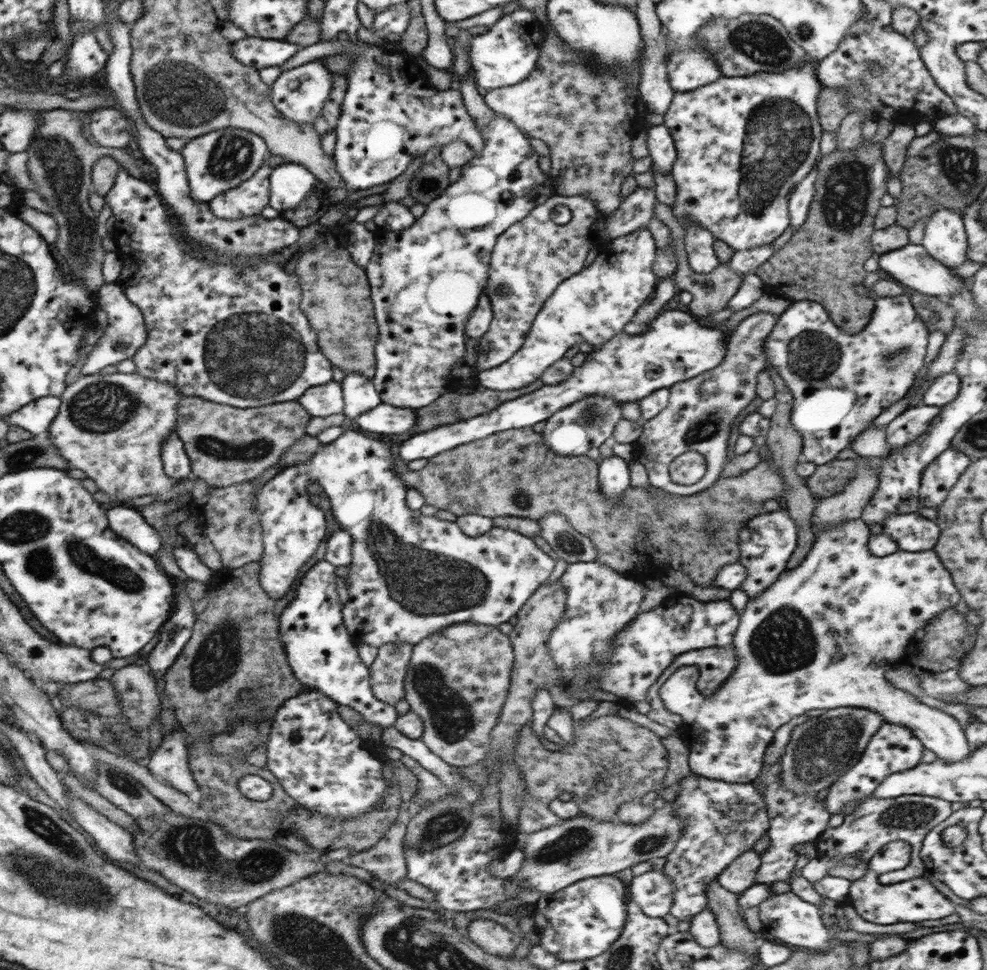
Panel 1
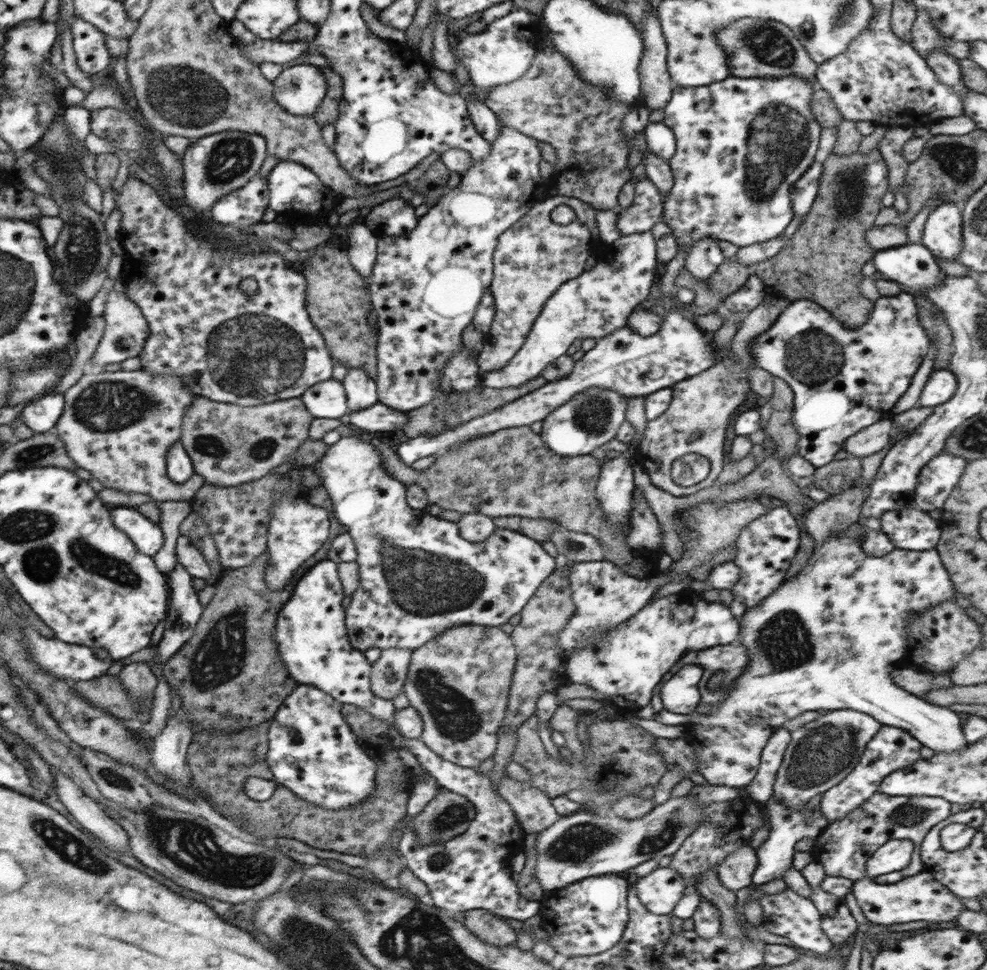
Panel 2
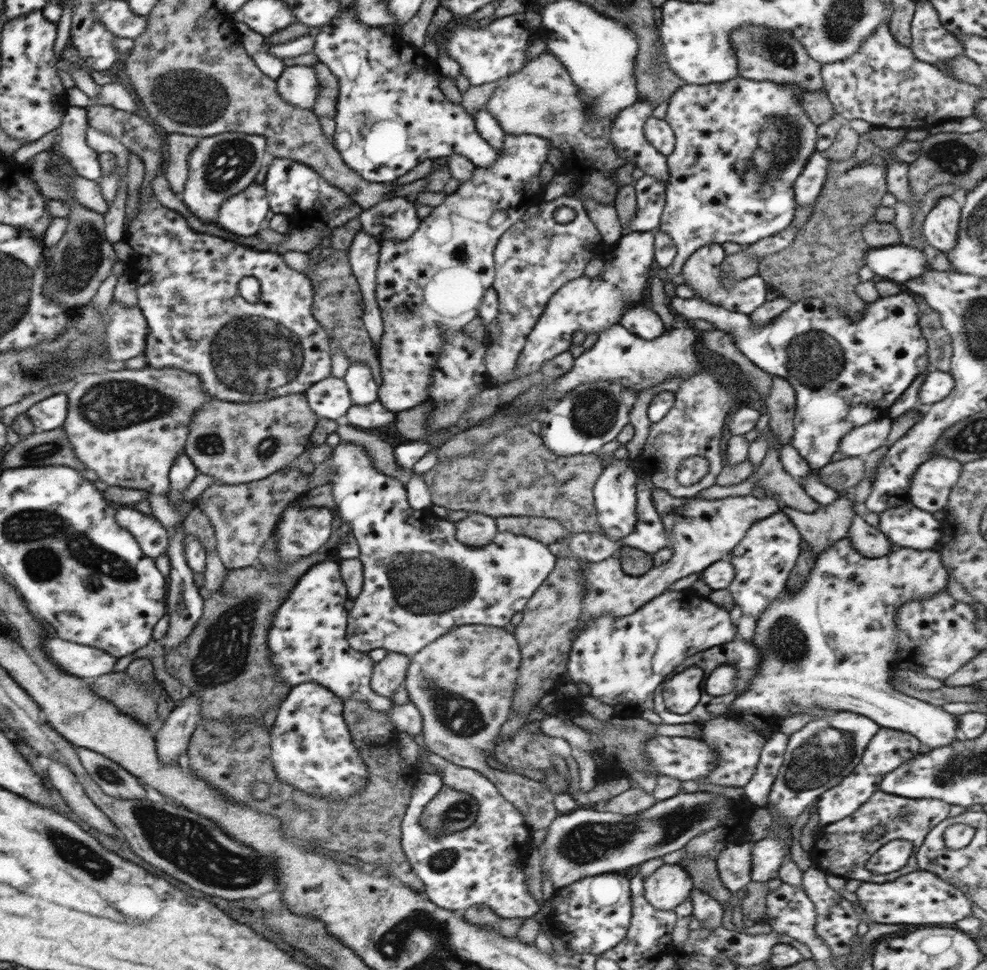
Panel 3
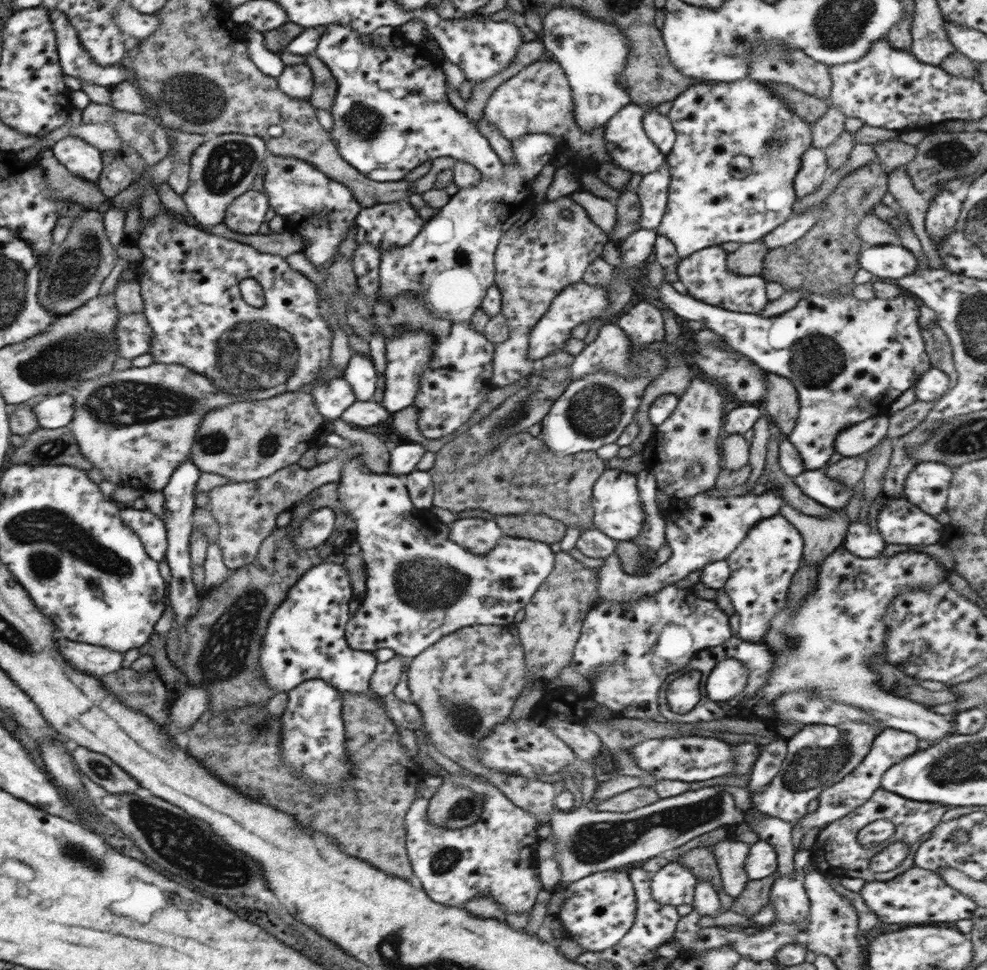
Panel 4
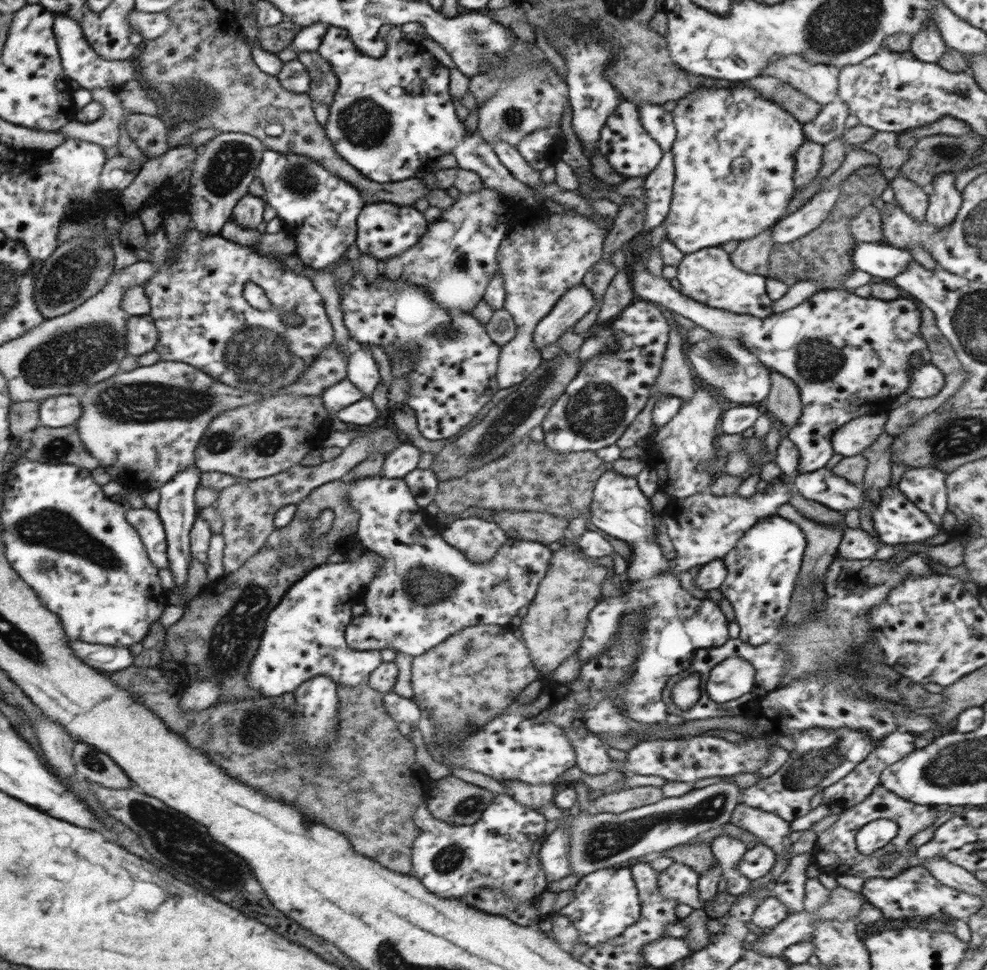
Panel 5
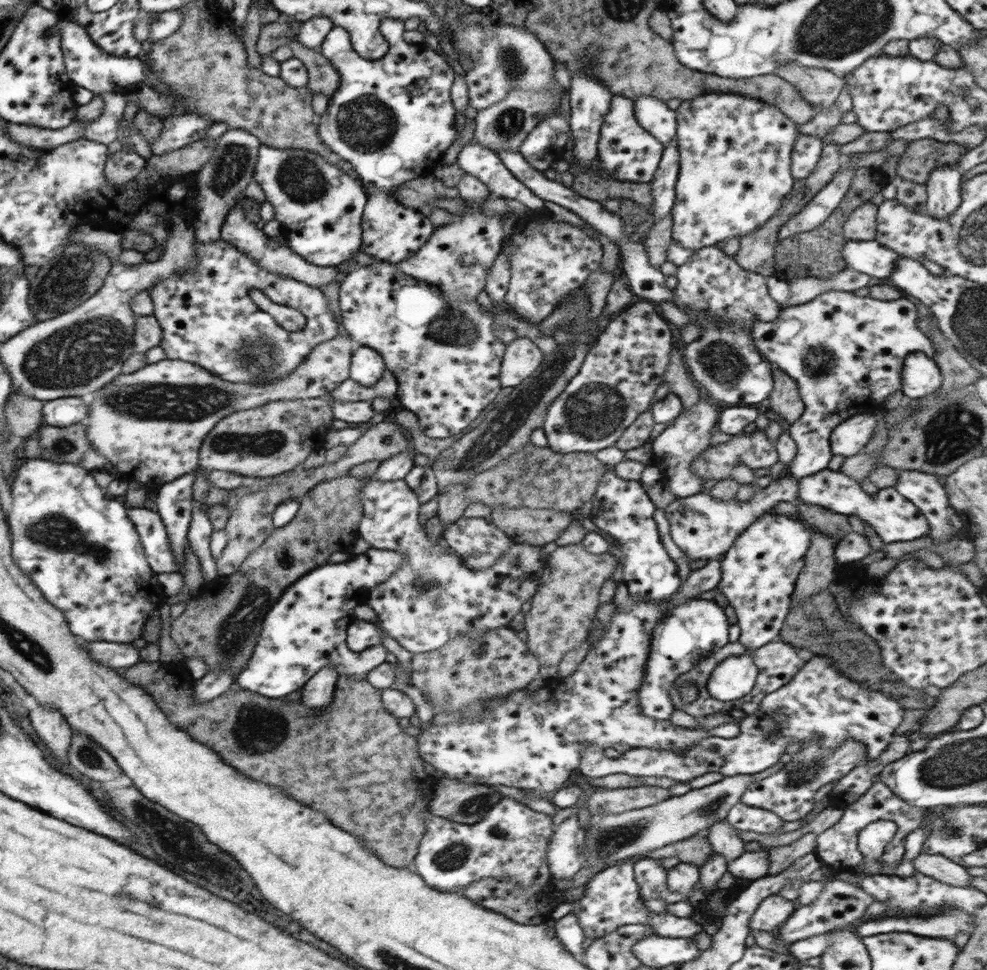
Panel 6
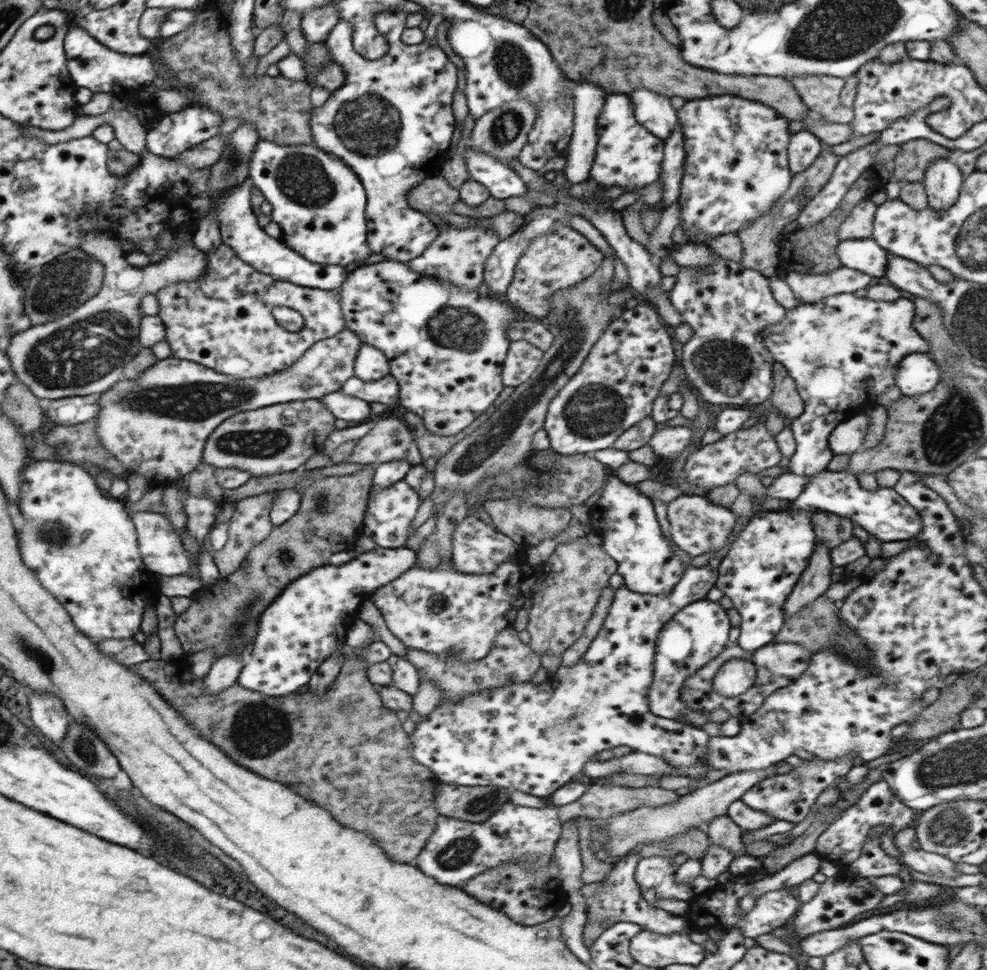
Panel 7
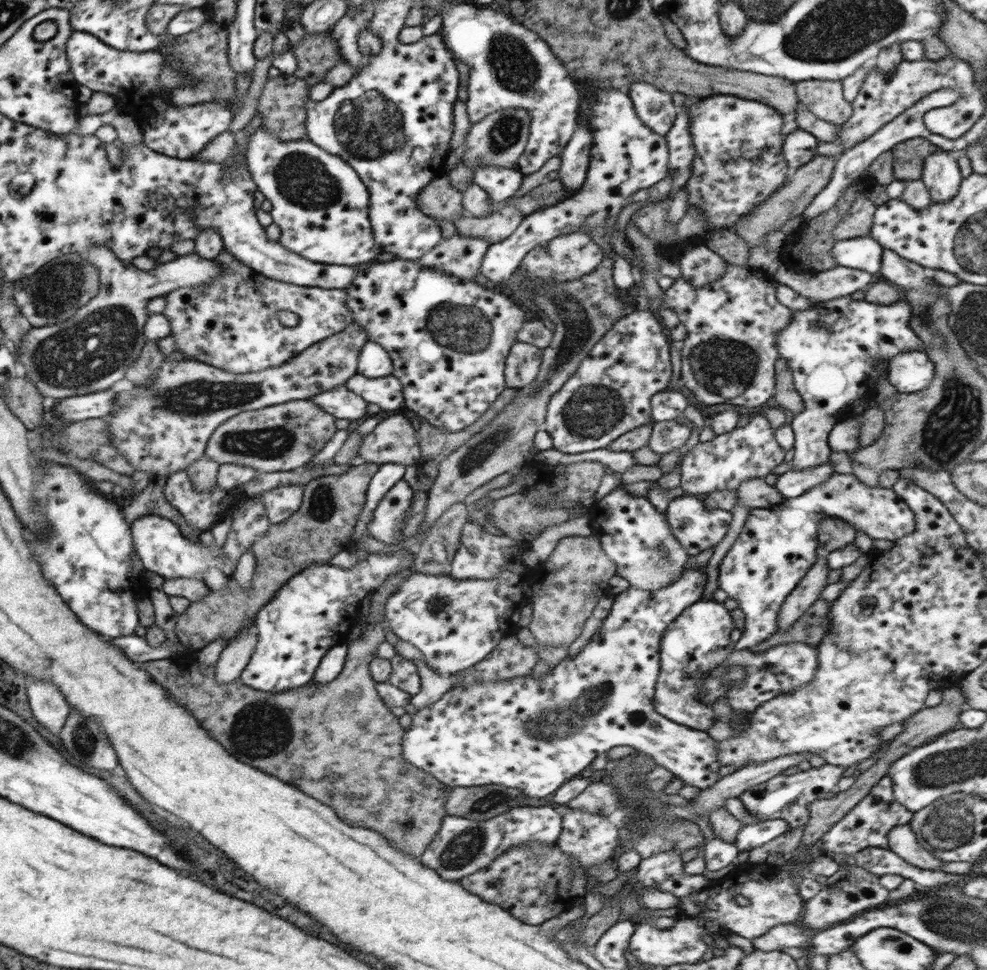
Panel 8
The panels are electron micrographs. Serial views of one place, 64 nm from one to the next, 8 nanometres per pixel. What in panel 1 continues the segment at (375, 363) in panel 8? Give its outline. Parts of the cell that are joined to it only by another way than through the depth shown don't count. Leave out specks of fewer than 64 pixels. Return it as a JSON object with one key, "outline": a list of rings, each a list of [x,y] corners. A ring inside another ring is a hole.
{"outline":[[[360,373],[347,374],[340,386],[344,397],[343,414],[352,420],[382,402],[374,383]]]}

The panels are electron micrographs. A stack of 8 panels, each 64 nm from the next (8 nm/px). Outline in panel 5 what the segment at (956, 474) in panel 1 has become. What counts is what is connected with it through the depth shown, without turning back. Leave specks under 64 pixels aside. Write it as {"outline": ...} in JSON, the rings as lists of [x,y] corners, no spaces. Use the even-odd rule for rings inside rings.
{"outline":[[[908,468],[896,488],[945,532],[942,516],[948,512],[946,477],[940,468]]]}

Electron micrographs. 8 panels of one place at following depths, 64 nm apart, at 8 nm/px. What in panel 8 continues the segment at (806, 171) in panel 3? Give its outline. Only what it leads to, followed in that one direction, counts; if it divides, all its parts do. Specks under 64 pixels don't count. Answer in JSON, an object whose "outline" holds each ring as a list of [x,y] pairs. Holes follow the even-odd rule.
{"outline":[[[798,127],[786,135],[782,154],[790,171],[795,171],[813,160],[818,143],[819,140],[815,136]]]}

